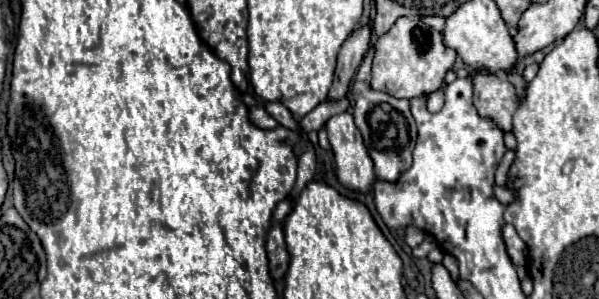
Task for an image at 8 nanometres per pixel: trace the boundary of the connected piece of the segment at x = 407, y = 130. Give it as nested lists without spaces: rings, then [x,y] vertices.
[[[370,47],[364,55],[364,61],[358,69],[356,81],[354,81],[354,121],[358,129],[362,131],[364,145],[374,161],[374,173],[382,181],[398,181],[402,173],[412,165],[412,149],[416,145],[416,123],[410,113],[410,101],[408,99],[394,99],[386,93],[374,91],[368,87],[368,79],[364,77],[364,67],[372,65],[374,47]]]

